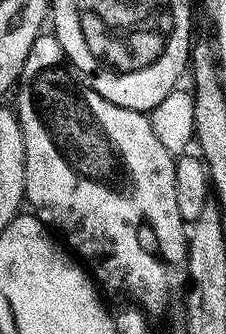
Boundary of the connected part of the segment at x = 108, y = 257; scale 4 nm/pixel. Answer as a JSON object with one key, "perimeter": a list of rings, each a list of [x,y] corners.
{"perimeter":[[[41,35],[38,43],[34,43],[34,51],[30,51],[30,59],[20,77],[19,93],[18,116],[22,135],[26,139],[26,201],[30,209],[32,205],[31,212],[43,225],[48,226],[49,230],[55,231],[63,238],[67,248],[83,262],[89,274],[98,282],[101,290],[109,289],[110,292],[117,293],[120,297],[133,297],[136,300],[133,302],[149,315],[166,312],[171,307],[176,292],[180,288],[183,290],[190,281],[188,273],[190,229],[182,217],[181,208],[178,207],[177,158],[170,151],[166,151],[166,147],[162,147],[158,135],[154,135],[151,116],[123,109],[102,99],[102,95],[93,91],[76,72],[76,68],[68,62],[66,51],[61,47],[60,41],[55,35]]]}

